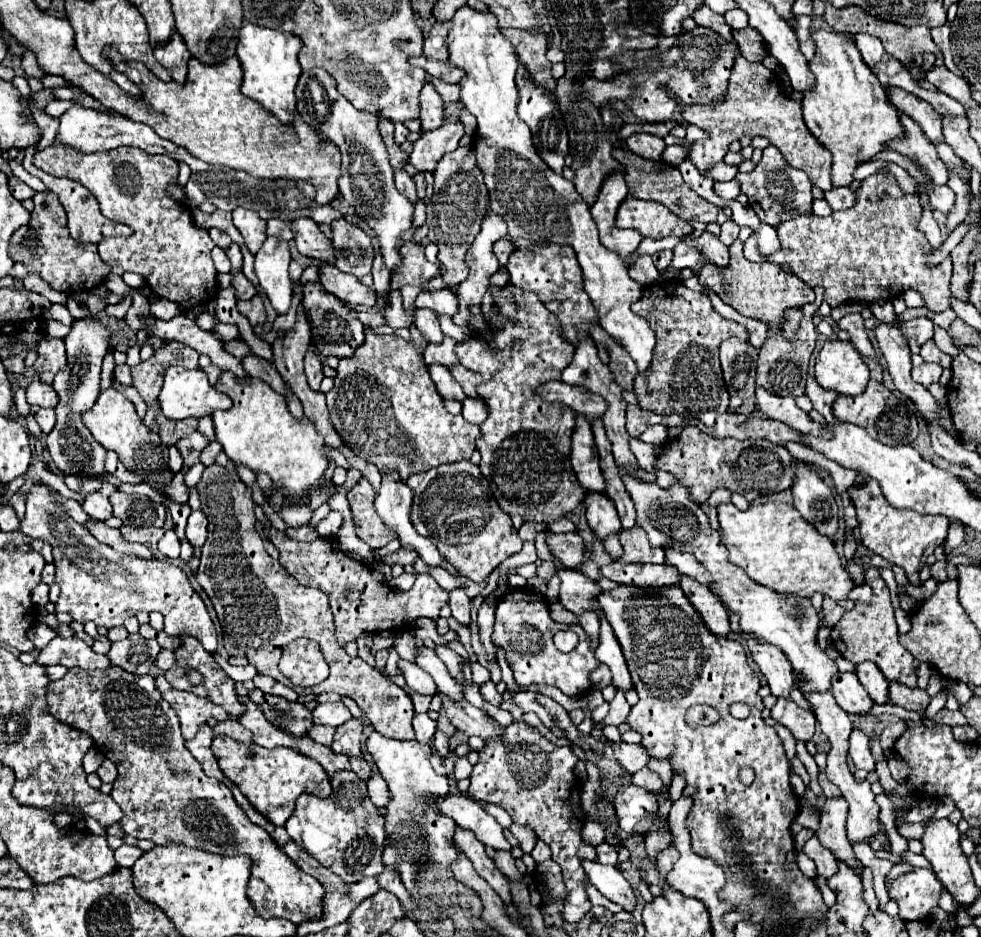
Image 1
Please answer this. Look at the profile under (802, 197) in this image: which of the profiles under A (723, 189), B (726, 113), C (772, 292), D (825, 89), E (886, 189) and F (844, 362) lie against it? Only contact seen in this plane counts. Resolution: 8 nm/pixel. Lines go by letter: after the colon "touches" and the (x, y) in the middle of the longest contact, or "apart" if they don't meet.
A: touches (739, 184)
B: touches (790, 165)
C: apart
D: apart
E: touches (793, 217)
F: apart

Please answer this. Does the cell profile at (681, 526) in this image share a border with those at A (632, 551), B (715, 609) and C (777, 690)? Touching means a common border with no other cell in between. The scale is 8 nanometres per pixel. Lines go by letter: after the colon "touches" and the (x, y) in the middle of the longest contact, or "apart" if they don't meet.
A: touches (648, 538)
B: touches (720, 599)
C: touches (767, 642)

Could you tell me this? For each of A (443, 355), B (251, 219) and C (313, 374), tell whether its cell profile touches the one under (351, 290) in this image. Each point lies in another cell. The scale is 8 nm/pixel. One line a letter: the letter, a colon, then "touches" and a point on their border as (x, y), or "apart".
A: apart
B: apart
C: apart

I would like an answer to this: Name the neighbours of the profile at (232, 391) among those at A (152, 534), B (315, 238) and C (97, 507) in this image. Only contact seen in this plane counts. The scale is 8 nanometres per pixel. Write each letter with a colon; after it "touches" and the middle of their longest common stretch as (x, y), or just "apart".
A: apart
B: apart
C: apart

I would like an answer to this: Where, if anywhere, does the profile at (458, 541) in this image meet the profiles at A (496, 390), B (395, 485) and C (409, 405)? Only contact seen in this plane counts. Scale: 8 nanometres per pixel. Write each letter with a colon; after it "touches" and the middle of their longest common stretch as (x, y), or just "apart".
A: touches (493, 495)
B: touches (428, 537)
C: touches (432, 468)

